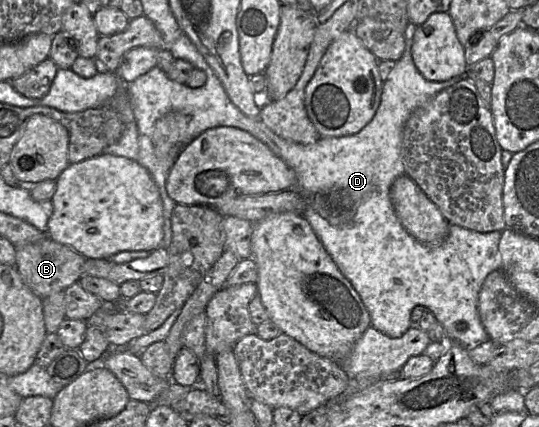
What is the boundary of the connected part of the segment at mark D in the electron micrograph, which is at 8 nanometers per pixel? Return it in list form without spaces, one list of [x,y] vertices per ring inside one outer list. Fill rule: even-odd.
[[[410,23],[404,32],[405,51],[396,61],[396,65],[383,83],[380,105],[372,120],[358,133],[341,137],[320,138],[313,144],[300,144],[286,140],[270,128],[261,119],[252,118],[241,112],[230,100],[221,81],[207,63],[192,41],[182,34],[170,47],[175,59],[183,59],[204,71],[206,83],[200,88],[191,88],[170,79],[167,74],[155,66],[146,74],[127,84],[131,106],[138,128],[139,153],[137,161],[150,173],[157,185],[163,204],[164,237],[161,247],[167,249],[172,241],[172,212],[176,202],[166,191],[168,173],[162,169],[154,153],[152,142],[155,122],[164,114],[178,111],[190,116],[186,130],[186,145],[207,129],[229,126],[242,129],[264,144],[281,158],[295,173],[296,187],[305,200],[304,218],[308,221],[327,253],[331,256],[341,273],[349,280],[359,294],[371,319],[371,326],[391,337],[401,337],[411,327],[411,312],[417,305],[425,306],[443,326],[445,335],[466,348],[473,348],[489,340],[480,320],[478,297],[482,284],[489,273],[501,269],[499,253],[501,231],[477,232],[458,225],[450,224],[449,234],[440,245],[425,245],[413,238],[398,219],[391,198],[390,187],[394,180],[405,174],[402,160],[402,132],[411,114],[437,93],[465,78],[455,76],[447,81],[429,81],[416,68],[412,58],[412,40],[417,25]]]

